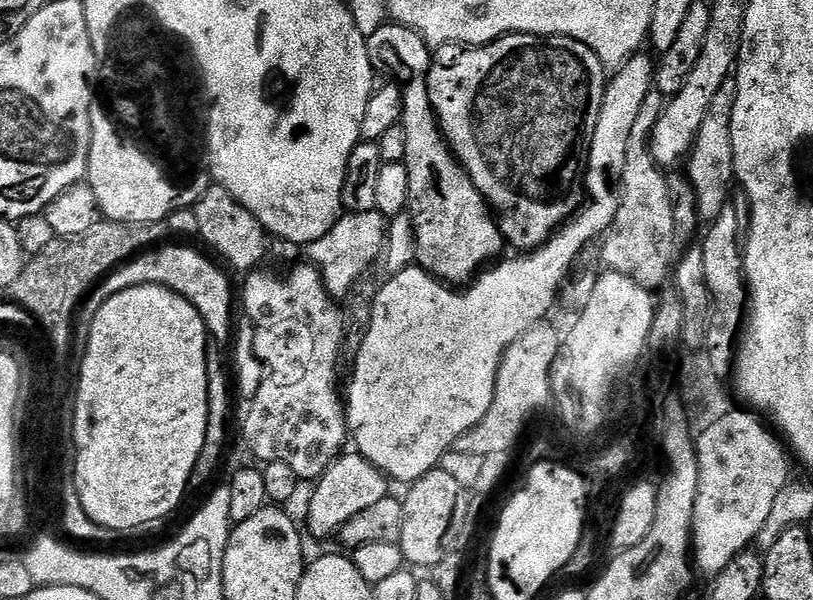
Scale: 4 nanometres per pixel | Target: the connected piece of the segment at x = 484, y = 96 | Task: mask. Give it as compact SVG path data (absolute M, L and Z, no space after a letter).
M516 32L512 36L503 36L493 44L479 46L461 46L459 44L442 44L432 52L432 65L428 68L428 93L436 118L440 121L440 130L444 133L448 147L452 149L464 171L474 182L474 186L488 202L494 213L494 219L500 225L500 232L505 241L512 244L521 253L527 254L535 249L543 248L544 243L565 222L579 213L586 200L584 173L588 166L588 151L594 138L594 126L598 126L598 114L604 101L604 85L606 69L604 63L582 42L565 36L527 36Z

